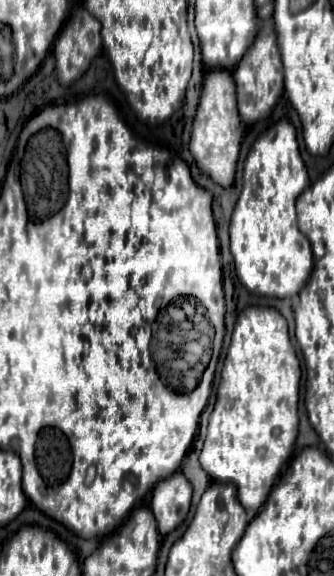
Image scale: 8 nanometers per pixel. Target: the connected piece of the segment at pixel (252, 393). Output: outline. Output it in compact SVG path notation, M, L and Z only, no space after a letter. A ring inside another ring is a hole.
M248 306L236 320L230 350L222 368L218 398L208 422L208 434L200 454L200 466L212 480L236 486L236 496L250 516L256 516L272 486L290 462L298 434L298 384L300 360L290 342L286 318L276 308Z

